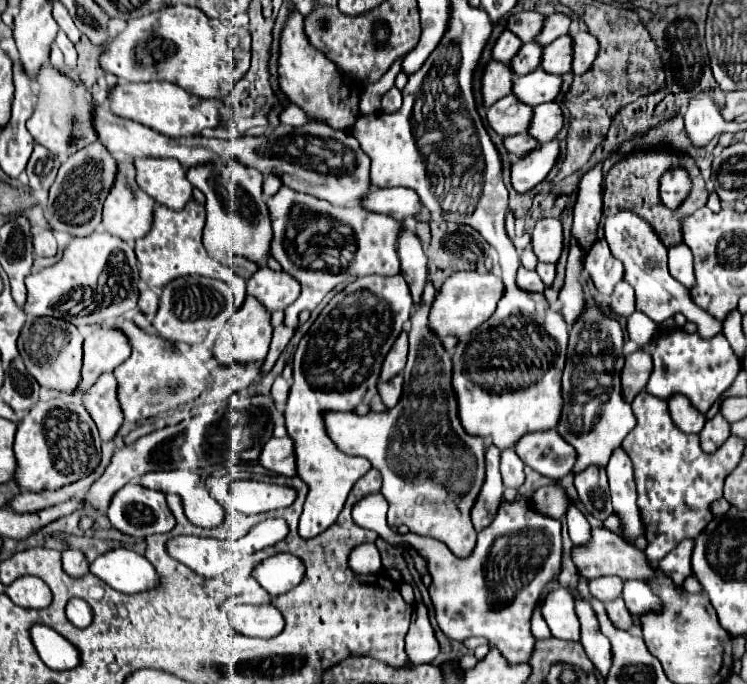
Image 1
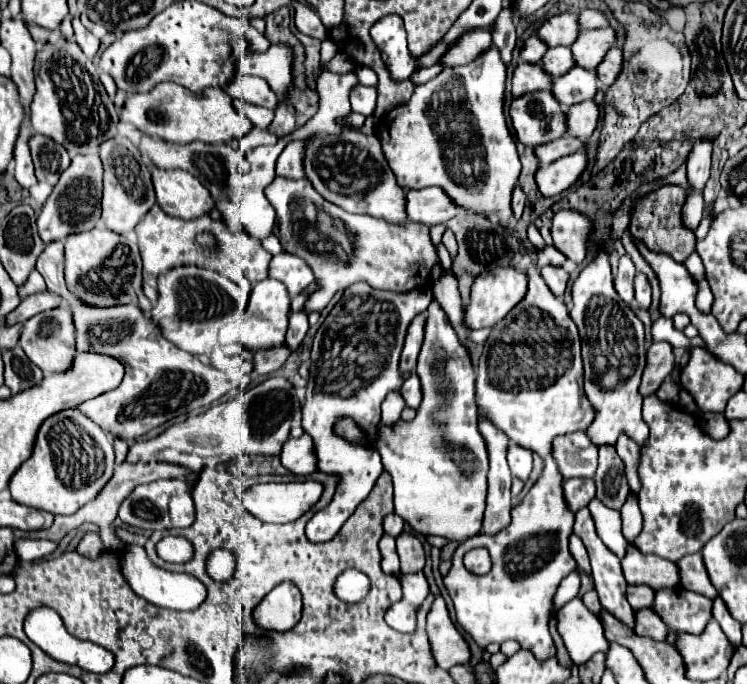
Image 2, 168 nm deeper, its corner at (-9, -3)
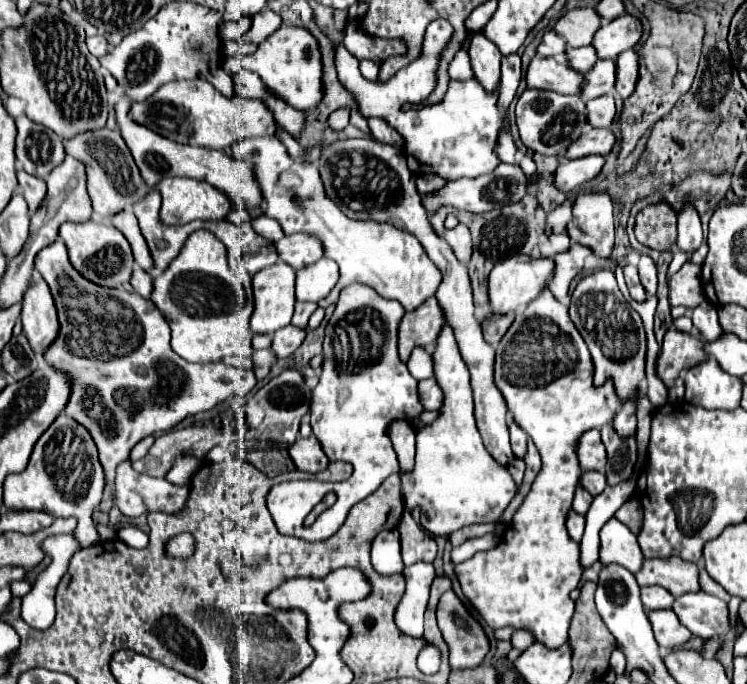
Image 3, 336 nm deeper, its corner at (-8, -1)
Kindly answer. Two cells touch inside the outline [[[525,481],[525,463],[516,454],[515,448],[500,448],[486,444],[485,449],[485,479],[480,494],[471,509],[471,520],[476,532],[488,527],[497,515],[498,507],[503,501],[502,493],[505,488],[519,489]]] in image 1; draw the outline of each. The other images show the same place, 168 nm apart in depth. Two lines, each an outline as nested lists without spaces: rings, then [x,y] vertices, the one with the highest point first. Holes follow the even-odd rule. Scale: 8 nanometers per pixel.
[[[486,444],[485,449],[485,479],[480,494],[471,509],[471,520],[476,532],[488,527],[497,515],[498,507],[503,501],[503,485],[500,473],[500,448]]]
[[[504,448],[500,453],[500,473],[505,488],[519,489],[525,481],[525,463],[516,454],[515,448]]]

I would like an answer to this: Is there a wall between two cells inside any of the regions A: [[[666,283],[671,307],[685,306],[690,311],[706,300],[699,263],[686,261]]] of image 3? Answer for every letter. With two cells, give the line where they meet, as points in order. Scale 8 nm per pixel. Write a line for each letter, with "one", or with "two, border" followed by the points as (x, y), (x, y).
A: one

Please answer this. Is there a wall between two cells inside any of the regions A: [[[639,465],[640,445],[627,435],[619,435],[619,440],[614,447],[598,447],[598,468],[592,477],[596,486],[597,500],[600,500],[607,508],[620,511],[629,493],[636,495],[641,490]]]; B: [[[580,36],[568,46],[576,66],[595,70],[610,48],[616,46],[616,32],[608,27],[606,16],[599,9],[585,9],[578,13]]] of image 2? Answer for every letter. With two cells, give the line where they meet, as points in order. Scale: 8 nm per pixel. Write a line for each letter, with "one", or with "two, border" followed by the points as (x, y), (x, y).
A: two, border (614, 447), (616, 454), (623, 464), (624, 475), (630, 492)
B: two, border (607, 27), (588, 28), (580, 31)

